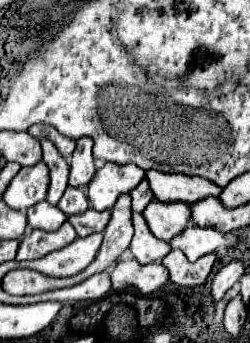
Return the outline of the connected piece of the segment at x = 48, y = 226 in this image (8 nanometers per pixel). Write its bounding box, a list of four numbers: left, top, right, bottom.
[27,202,67,230]

